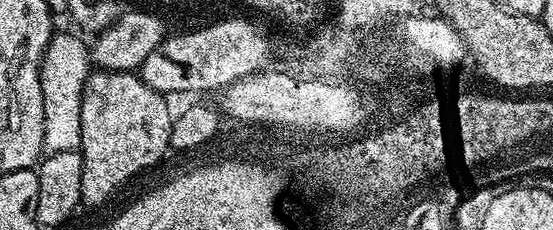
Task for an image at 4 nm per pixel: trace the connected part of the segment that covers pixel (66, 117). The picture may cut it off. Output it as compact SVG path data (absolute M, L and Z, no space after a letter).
M53 34L40 62L44 151L49 155L75 151L80 145L82 93L90 74L90 47L76 35Z

